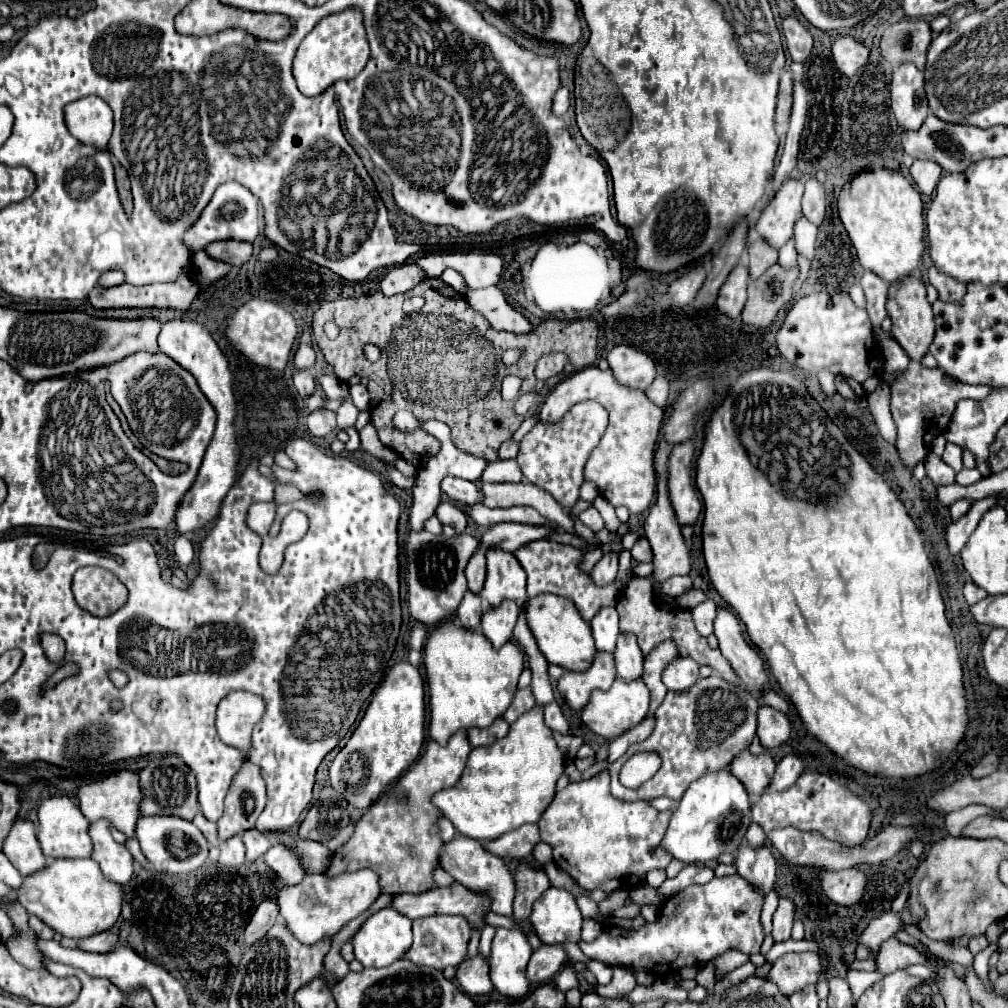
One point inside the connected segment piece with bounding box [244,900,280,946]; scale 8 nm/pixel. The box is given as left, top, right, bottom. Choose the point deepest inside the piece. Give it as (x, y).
(266, 914)

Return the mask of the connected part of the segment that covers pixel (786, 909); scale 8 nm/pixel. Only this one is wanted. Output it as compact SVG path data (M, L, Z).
M780 898L778 910L774 912L774 928L772 928L774 942L784 942L784 940L790 938L794 916L796 916L796 908L794 908L792 900Z

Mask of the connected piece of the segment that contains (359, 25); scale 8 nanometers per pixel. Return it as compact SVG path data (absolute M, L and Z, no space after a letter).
M348 8L324 16L314 26L314 30L304 38L304 44L300 44L296 52L292 74L298 84L298 90L304 92L306 96L316 96L316 92L322 94L328 86L332 86L338 80L350 80L358 76L368 62L368 54L370 50L368 50L362 10Z

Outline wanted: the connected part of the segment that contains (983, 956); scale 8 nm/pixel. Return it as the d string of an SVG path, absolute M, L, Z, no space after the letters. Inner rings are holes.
M994 942L994 944L990 944L986 950L978 952L976 958L974 958L974 966L972 966L974 972L976 972L976 976L982 980L984 988L986 988L988 992L992 990L992 982L990 982L990 978L988 978L988 960L990 960L990 956L992 956L994 950L998 950L998 942Z

